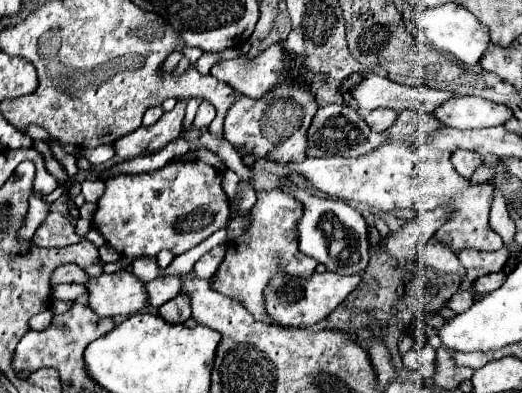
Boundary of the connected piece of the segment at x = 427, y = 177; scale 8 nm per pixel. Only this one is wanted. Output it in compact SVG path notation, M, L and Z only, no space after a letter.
M402 111L398 113L396 123L386 131L386 143L370 151L370 155L360 155L358 159L346 157L320 157L320 159L306 159L298 165L288 165L290 171L298 171L312 181L314 187L328 193L330 197L340 197L344 201L358 201L366 203L378 211L392 211L392 209L436 209L436 207L450 207L450 219L436 231L436 241L446 245L452 253L460 253L462 249L476 249L476 251L498 251L502 247L502 237L490 227L490 203L494 187L488 183L474 185L450 163L450 151L436 151L424 147L410 147L406 139L410 135L430 135L442 129L442 123L434 119L432 113L416 113L416 111Z

